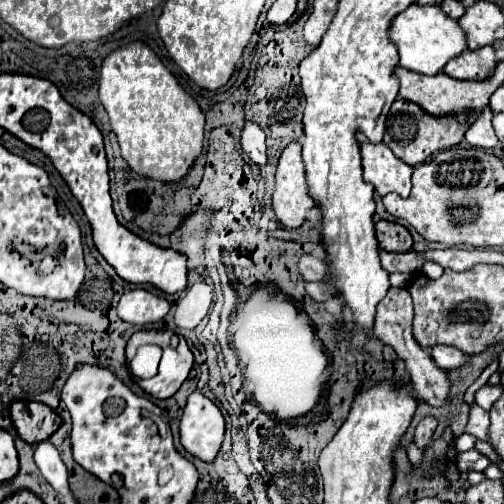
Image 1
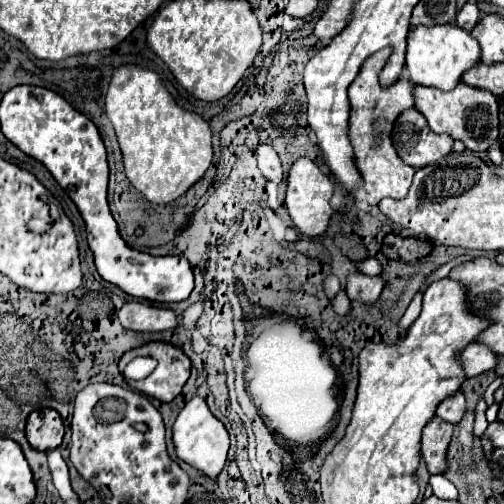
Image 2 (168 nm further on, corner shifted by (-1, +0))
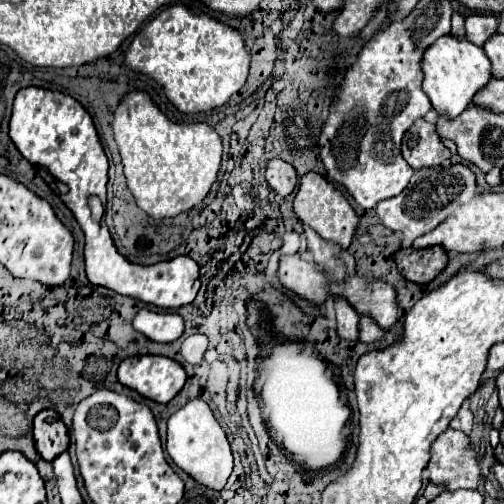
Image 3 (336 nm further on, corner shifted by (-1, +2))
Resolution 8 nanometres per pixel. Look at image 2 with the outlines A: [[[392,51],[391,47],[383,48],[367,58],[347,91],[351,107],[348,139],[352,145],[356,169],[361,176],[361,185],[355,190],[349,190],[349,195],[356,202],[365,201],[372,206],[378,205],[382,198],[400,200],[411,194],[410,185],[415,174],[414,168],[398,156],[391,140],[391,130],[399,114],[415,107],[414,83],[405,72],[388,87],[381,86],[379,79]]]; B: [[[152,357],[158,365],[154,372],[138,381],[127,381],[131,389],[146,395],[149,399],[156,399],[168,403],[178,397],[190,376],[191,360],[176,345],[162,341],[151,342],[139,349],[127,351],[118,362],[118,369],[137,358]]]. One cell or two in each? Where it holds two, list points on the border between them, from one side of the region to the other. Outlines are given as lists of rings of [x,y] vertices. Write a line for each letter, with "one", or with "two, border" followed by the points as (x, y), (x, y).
A: one
B: one

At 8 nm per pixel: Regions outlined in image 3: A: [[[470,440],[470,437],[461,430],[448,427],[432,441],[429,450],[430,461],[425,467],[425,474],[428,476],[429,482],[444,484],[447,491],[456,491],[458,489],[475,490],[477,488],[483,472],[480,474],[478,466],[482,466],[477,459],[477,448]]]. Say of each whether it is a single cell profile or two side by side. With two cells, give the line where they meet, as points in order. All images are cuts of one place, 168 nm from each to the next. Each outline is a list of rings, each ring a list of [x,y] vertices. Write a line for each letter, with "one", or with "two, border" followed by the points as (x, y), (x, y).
A: one

